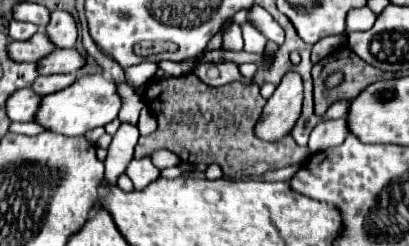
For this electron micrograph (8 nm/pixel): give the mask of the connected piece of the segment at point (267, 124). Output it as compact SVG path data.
M287 72L263 108L257 124L257 136L261 136L261 140L275 142L289 134L301 114L301 102L303 80L297 72Z

